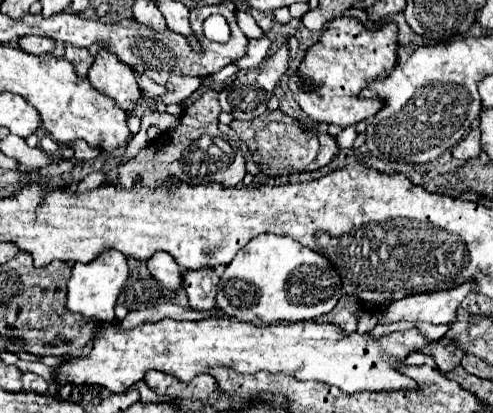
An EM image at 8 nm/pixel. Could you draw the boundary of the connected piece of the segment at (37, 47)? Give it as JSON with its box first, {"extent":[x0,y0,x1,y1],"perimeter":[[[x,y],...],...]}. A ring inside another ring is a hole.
{"extent":[18,37,54,55],"perimeter":[[[20,37],[18,39],[18,49],[32,53],[32,55],[40,55],[40,53],[48,53],[54,49],[54,41],[48,37]]]}

